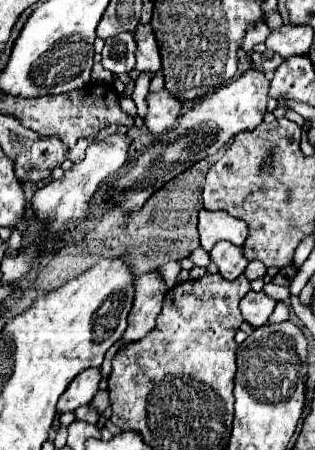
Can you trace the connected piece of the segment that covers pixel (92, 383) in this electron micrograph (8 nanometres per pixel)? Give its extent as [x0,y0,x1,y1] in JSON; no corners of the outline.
[58,368,100,412]

